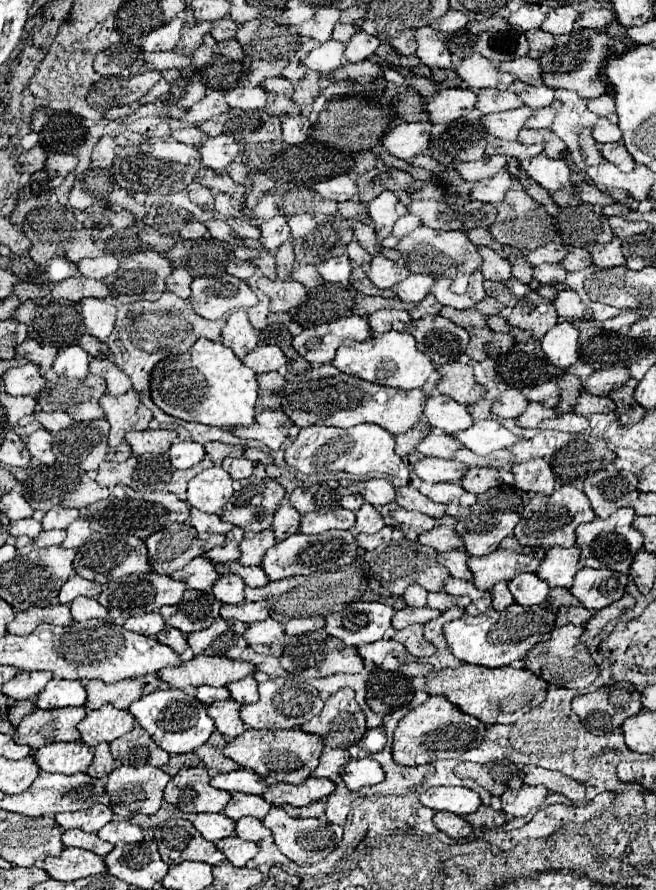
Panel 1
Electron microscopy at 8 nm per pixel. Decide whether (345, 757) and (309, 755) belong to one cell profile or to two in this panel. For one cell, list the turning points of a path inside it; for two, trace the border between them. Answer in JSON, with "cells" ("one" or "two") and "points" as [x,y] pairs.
{"cells":"two","points":[[312,777],[315,768],[317,768],[317,766],[319,765],[319,760],[323,755],[323,750],[326,748]]}

